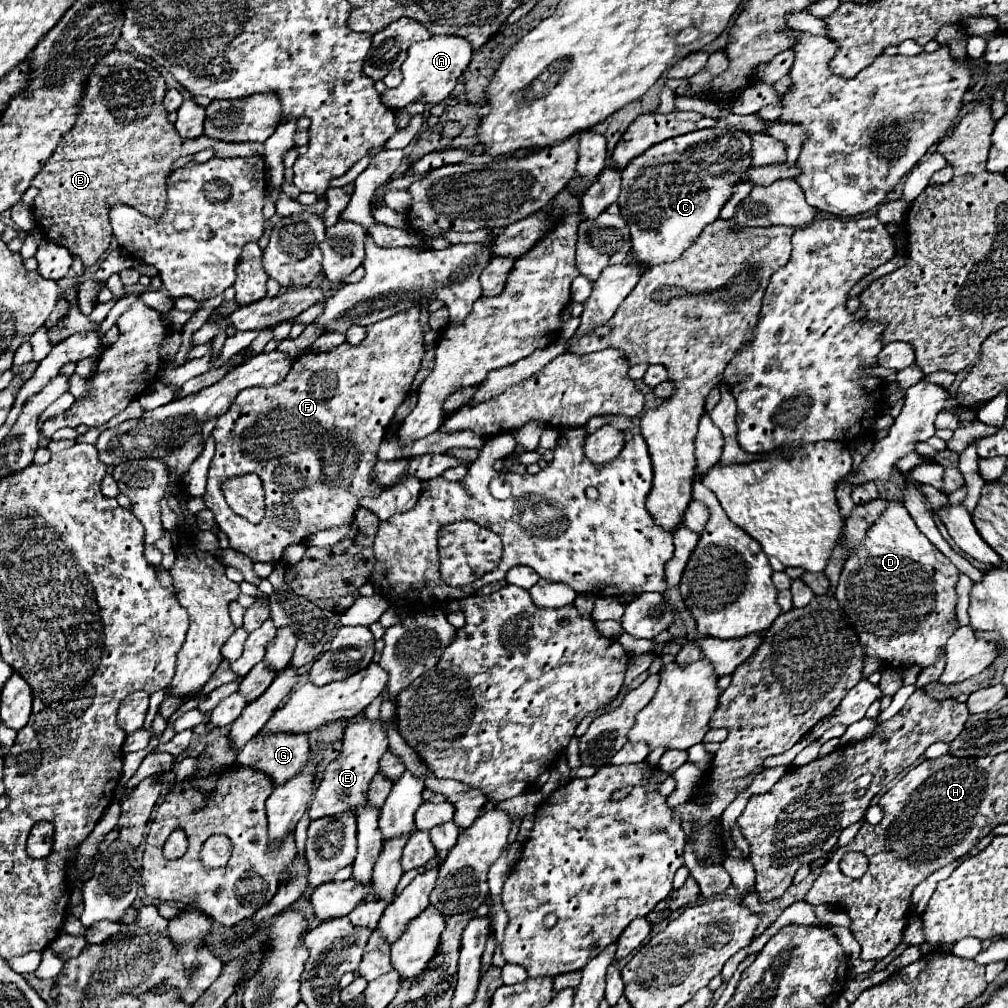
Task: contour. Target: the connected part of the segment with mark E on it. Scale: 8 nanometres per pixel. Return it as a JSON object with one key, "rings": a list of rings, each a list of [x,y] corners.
{"rings":[[[367,717],[361,721],[349,723],[343,735],[343,749],[335,761],[327,765],[323,771],[323,779],[317,787],[317,793],[309,807],[311,821],[321,817],[335,817],[339,813],[357,813],[363,805],[367,805],[367,791],[371,779],[379,773],[379,761],[387,751],[387,735],[381,729],[381,723],[371,723]]]}

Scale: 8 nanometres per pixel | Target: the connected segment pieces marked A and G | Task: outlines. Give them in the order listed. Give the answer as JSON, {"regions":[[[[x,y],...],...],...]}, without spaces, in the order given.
{"regions":[[[[435,35],[427,41],[419,41],[419,43],[411,45],[407,59],[401,65],[401,73],[403,73],[401,85],[397,85],[395,89],[387,89],[381,95],[381,101],[389,109],[395,109],[395,111],[403,109],[405,105],[409,105],[413,101],[421,101],[425,105],[441,103],[455,89],[457,79],[461,77],[461,73],[467,69],[469,61],[471,61],[471,55],[473,55],[471,43],[467,39],[455,37],[455,35]]],[[[277,733],[271,737],[253,737],[245,749],[237,755],[237,765],[239,767],[251,767],[259,769],[261,773],[267,773],[267,777],[273,781],[273,785],[285,785],[291,781],[291,777],[299,775],[307,761],[311,759],[311,749],[309,749],[309,739],[307,735],[291,735],[291,733]]]]}

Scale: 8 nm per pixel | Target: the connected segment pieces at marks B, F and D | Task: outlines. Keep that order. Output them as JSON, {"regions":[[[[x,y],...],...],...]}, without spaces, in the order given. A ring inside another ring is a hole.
{"regions":[[[[113,51],[103,57],[91,77],[87,81],[87,89],[81,101],[81,113],[73,129],[63,137],[63,145],[53,151],[49,161],[43,169],[33,177],[31,185],[39,191],[33,205],[33,215],[37,227],[43,229],[45,237],[53,243],[67,247],[73,255],[77,255],[85,267],[95,265],[101,255],[107,251],[109,241],[113,237],[109,225],[109,211],[115,201],[125,201],[125,205],[135,207],[147,217],[157,219],[165,209],[165,187],[167,175],[171,171],[171,163],[181,155],[193,155],[203,149],[213,149],[215,157],[249,157],[249,155],[263,155],[261,143],[223,143],[211,137],[197,137],[197,139],[181,139],[173,125],[167,121],[167,111],[163,107],[163,95],[167,91],[165,81],[159,81],[159,71],[143,61],[133,59],[125,51]]],[[[413,305],[383,321],[371,323],[365,329],[367,337],[355,347],[345,341],[327,353],[303,353],[299,359],[307,359],[307,369],[293,369],[275,387],[243,389],[229,411],[215,419],[215,429],[211,433],[215,439],[215,457],[209,465],[203,501],[207,509],[213,511],[217,527],[227,535],[229,547],[245,553],[253,563],[279,563],[287,545],[301,543],[317,531],[351,523],[359,499],[379,497],[383,491],[383,485],[371,481],[371,471],[377,461],[377,449],[385,439],[385,429],[391,423],[395,409],[407,397],[425,355],[419,307]],[[247,473],[259,475],[265,489],[265,517],[259,525],[251,525],[247,519],[235,515],[221,491],[225,479]]],[[[891,501],[885,513],[875,521],[875,525],[871,525],[863,547],[845,561],[835,589],[835,599],[851,621],[865,655],[875,657],[893,669],[905,669],[911,665],[927,667],[935,663],[945,641],[959,627],[955,621],[957,575],[957,567],[917,529],[903,503]]]]}

